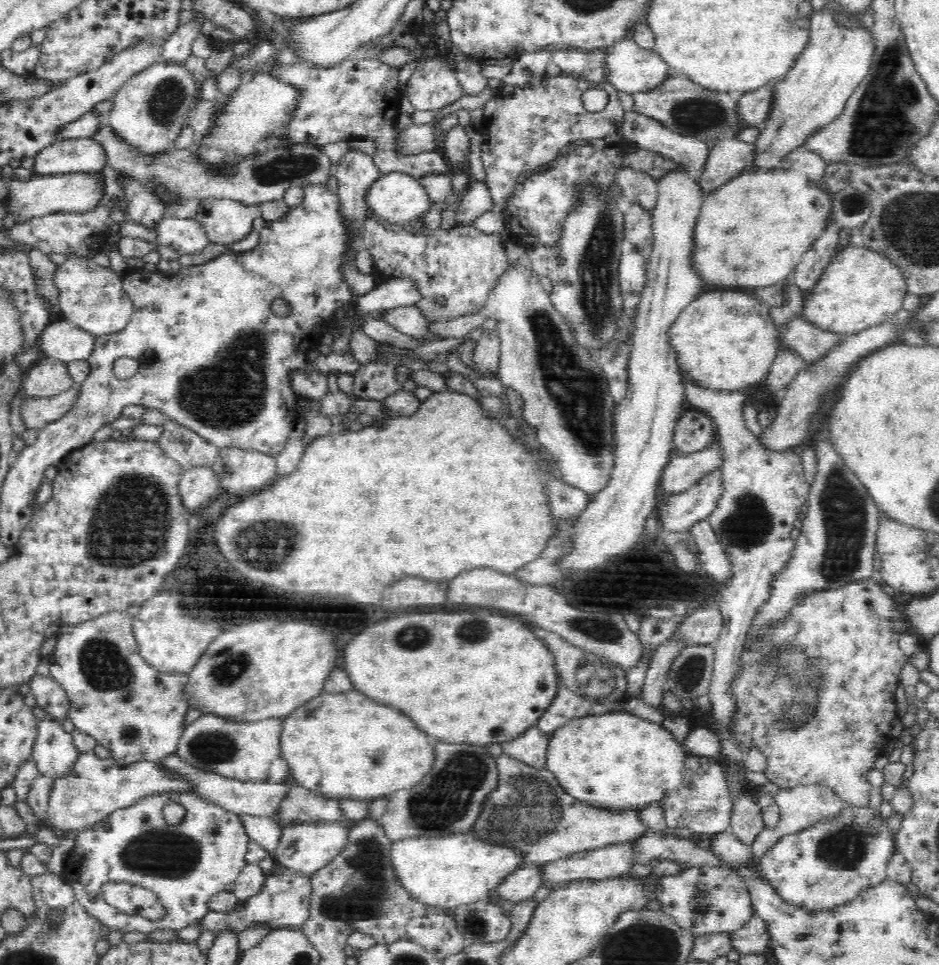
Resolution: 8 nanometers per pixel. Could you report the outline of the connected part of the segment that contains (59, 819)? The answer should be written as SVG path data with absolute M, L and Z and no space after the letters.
M79 752L76 762L54 779L45 822L61 831L82 830L102 820L109 812L127 807L140 797L166 792L190 793L186 781L159 770L152 761L141 761L129 765L116 763L113 758L98 758L94 752Z

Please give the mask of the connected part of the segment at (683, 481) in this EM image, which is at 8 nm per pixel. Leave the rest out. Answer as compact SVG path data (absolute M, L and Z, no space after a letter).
M717 434L714 446L708 448L708 450L694 452L694 454L672 454L668 459L668 462L665 464L665 467L661 470L661 475L657 484L656 499L658 500L658 504L656 504L655 508L664 504L664 498L668 498L668 496L676 496L676 494L688 490L688 488L690 488L690 486L692 486L704 473L722 466L722 462L722 451L719 448L719 444L717 444Z

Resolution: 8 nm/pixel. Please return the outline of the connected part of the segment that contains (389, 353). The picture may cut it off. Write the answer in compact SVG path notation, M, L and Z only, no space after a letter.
M377 343L377 350L377 359L361 364L353 374L355 398L381 401L399 390L396 368L409 361L408 349Z

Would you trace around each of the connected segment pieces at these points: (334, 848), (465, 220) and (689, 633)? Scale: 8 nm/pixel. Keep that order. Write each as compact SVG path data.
M338 819L298 822L281 829L274 856L285 867L312 876L345 852L348 846L348 832L349 825Z
M472 180L460 198L460 204L454 212L454 226L470 226L478 216L485 214L492 208L494 202L491 200L487 186L484 181Z
M719 607L705 610L698 608L685 615L673 634L688 639L688 646L696 643L712 645L719 640L722 626L724 619Z

